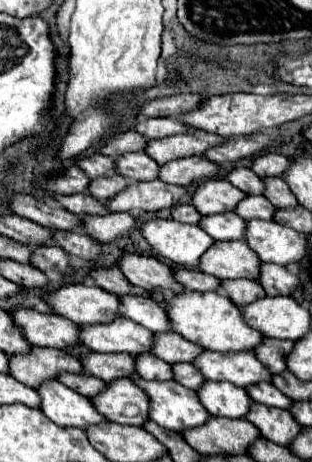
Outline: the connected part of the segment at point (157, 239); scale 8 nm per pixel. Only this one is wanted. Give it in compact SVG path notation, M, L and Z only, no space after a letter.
M172 218L146 220L140 226L140 232L156 254L186 268L198 266L200 256L214 244L214 240L204 234L200 226L182 224Z

